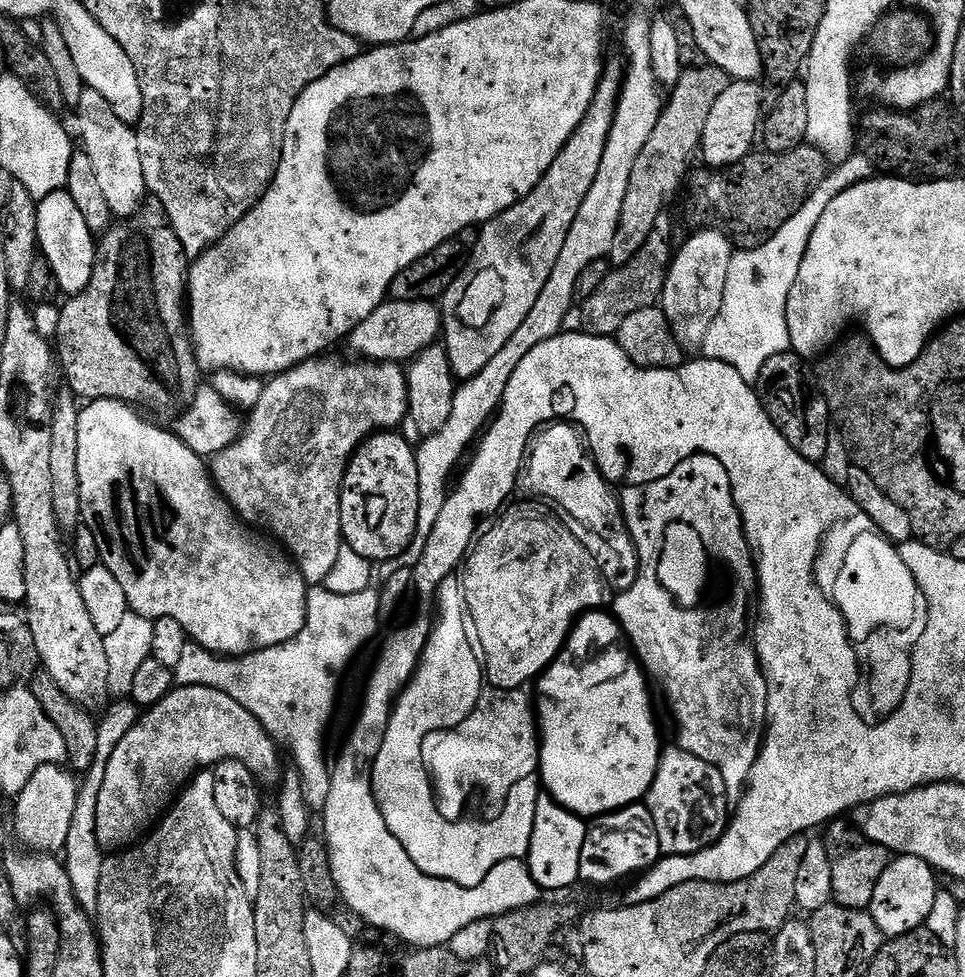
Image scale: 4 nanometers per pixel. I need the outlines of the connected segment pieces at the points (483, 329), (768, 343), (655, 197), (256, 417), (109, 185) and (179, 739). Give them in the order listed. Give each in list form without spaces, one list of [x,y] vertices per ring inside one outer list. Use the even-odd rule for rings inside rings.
[[[609,63],[600,78],[600,85],[590,102],[590,110],[586,110],[586,118],[574,130],[568,139],[568,145],[554,158],[550,170],[540,179],[540,184],[524,200],[520,200],[513,208],[508,208],[501,216],[495,216],[479,229],[480,241],[472,251],[472,259],[459,278],[450,285],[442,300],[442,312],[445,316],[444,332],[448,357],[452,360],[453,369],[461,381],[472,380],[482,369],[514,338],[518,326],[526,322],[530,310],[534,310],[534,302],[542,294],[558,258],[562,254],[562,246],[566,246],[566,238],[574,226],[574,218],[578,218],[578,210],[582,210],[582,202],[586,202],[586,194],[590,194],[590,186],[598,178],[598,170],[608,156],[608,139],[614,126],[616,109],[620,102],[620,88],[624,84],[625,69]]]
[[[857,150],[852,156],[841,161],[829,171],[828,177],[814,190],[803,208],[793,215],[780,230],[765,244],[757,248],[736,250],[730,262],[730,272],[726,279],[725,297],[722,299],[721,313],[715,318],[710,332],[706,335],[703,355],[710,360],[721,360],[734,366],[749,382],[760,379],[762,366],[778,354],[789,351],[790,330],[786,322],[786,302],[790,290],[796,284],[810,234],[818,226],[818,218],[850,186],[871,180],[874,176],[872,159]]]
[[[685,67],[681,71],[680,81],[671,91],[664,112],[658,118],[658,126],[654,126],[654,134],[650,134],[650,138],[646,138],[639,145],[632,160],[630,178],[622,202],[620,225],[612,243],[610,260],[613,265],[630,262],[642,250],[658,216],[666,212],[666,206],[675,198],[676,191],[685,187],[686,177],[689,175],[688,167],[700,152],[702,134],[706,130],[707,120],[710,119],[710,110],[714,110],[714,102],[718,102],[722,90],[726,90],[730,83],[730,77],[720,68],[703,67]]]
[[[317,358],[314,360],[307,360],[305,364],[299,364],[297,368],[291,368],[289,372],[281,372],[278,376],[273,376],[271,379],[264,384],[264,393],[261,395],[261,400],[258,401],[255,407],[251,409],[252,421],[247,421],[246,427],[243,429],[239,439],[231,444],[226,450],[219,452],[210,464],[210,475],[219,491],[222,493],[225,500],[229,501],[233,508],[236,509],[241,520],[247,522],[249,525],[256,526],[255,524],[264,524],[263,531],[271,534],[291,555],[294,557],[294,563],[297,568],[300,569],[300,573],[303,574],[305,580],[308,581],[309,585],[320,586],[326,577],[330,574],[330,570],[334,570],[334,564],[338,562],[342,549],[345,547],[346,541],[344,539],[343,520],[342,514],[340,513],[340,499],[341,493],[344,491],[344,480],[348,473],[348,465],[352,463],[352,457],[356,455],[356,451],[360,449],[360,445],[370,436],[376,435],[377,432],[386,432],[389,430],[399,429],[400,423],[403,420],[407,421],[410,416],[409,398],[408,398],[408,378],[405,369],[401,367],[399,363],[391,360],[365,360],[363,358],[351,358],[352,360],[324,360],[328,358]]]
[[[91,90],[85,91],[81,98],[78,114],[84,127],[83,151],[87,152],[90,162],[94,162],[94,170],[98,170],[98,182],[102,185],[102,194],[106,194],[106,202],[112,207],[113,217],[131,218],[137,215],[144,196],[149,195],[137,129],[118,118],[102,94]]]
[[[206,686],[173,687],[166,699],[151,705],[150,710],[139,717],[120,744],[116,745],[107,763],[102,797],[105,830],[120,844],[131,845],[139,841],[169,811],[181,789],[195,777],[198,766],[216,766],[226,760],[243,760],[261,781],[278,779],[280,752],[263,723],[265,721],[253,709],[235,700],[229,692]]]

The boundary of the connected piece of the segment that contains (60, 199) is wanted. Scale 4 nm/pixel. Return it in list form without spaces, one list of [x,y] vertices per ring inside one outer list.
[[[66,190],[52,192],[43,197],[38,204],[38,215],[40,218],[40,231],[38,233],[38,244],[42,249],[47,263],[56,275],[60,284],[61,293],[74,297],[79,292],[84,292],[86,286],[96,273],[98,263],[98,240],[90,230],[82,210],[78,208],[78,202]]]

